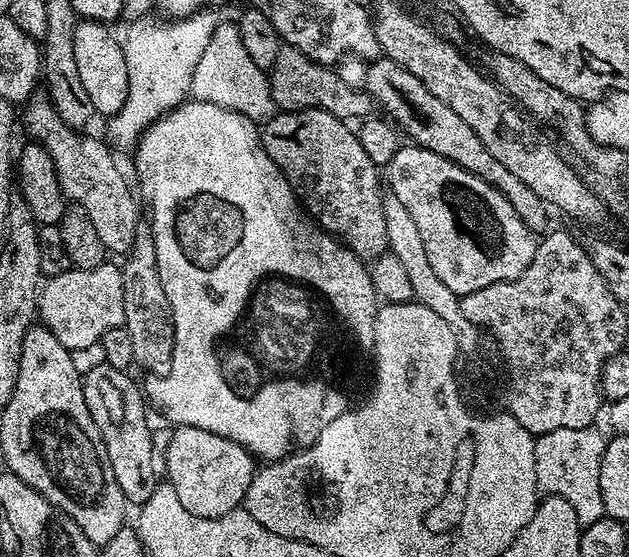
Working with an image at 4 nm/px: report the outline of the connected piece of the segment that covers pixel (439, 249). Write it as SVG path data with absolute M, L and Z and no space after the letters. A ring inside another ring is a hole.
M416 145L400 147L383 175L388 190L415 220L431 269L458 297L499 281L518 279L531 265L537 247L534 232L511 209L511 201L479 176Z

